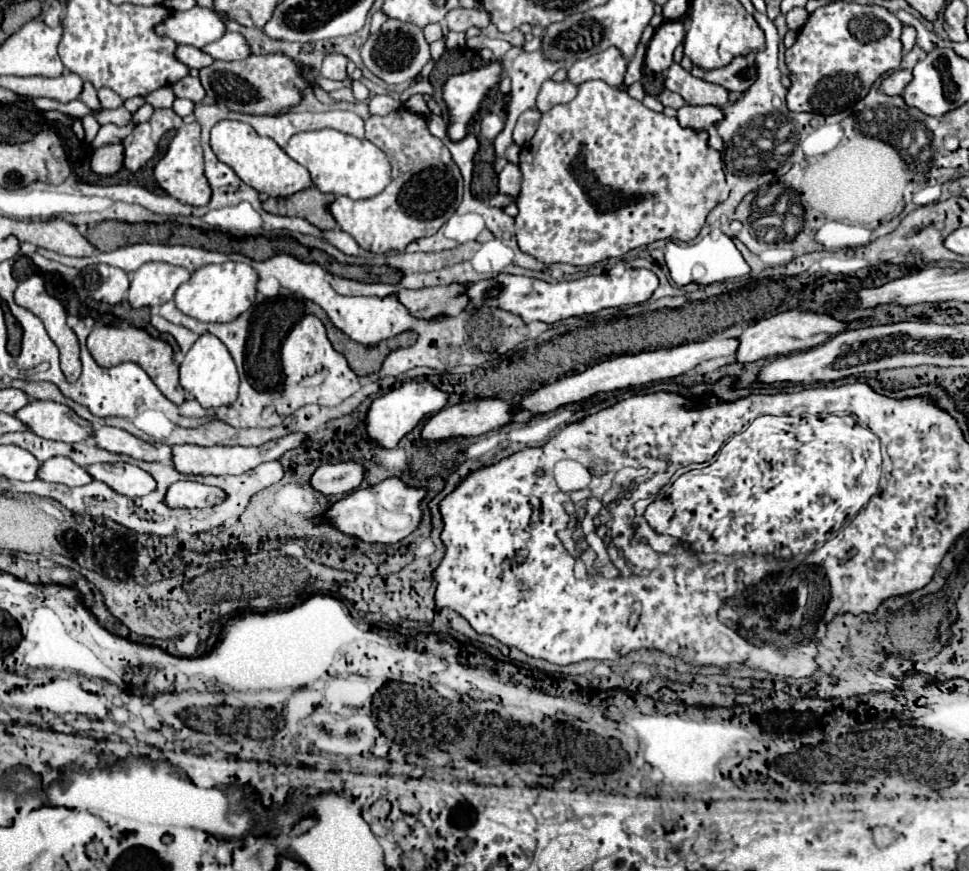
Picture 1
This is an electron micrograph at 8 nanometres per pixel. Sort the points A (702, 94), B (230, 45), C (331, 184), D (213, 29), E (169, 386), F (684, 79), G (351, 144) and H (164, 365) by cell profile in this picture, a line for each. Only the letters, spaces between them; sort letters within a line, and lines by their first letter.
A F
B
C G
D
E H

